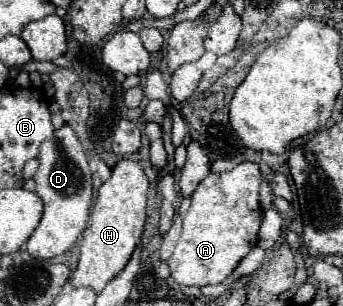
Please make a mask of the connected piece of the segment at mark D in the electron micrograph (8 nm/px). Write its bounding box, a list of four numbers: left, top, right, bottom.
[26,124,92,258]

